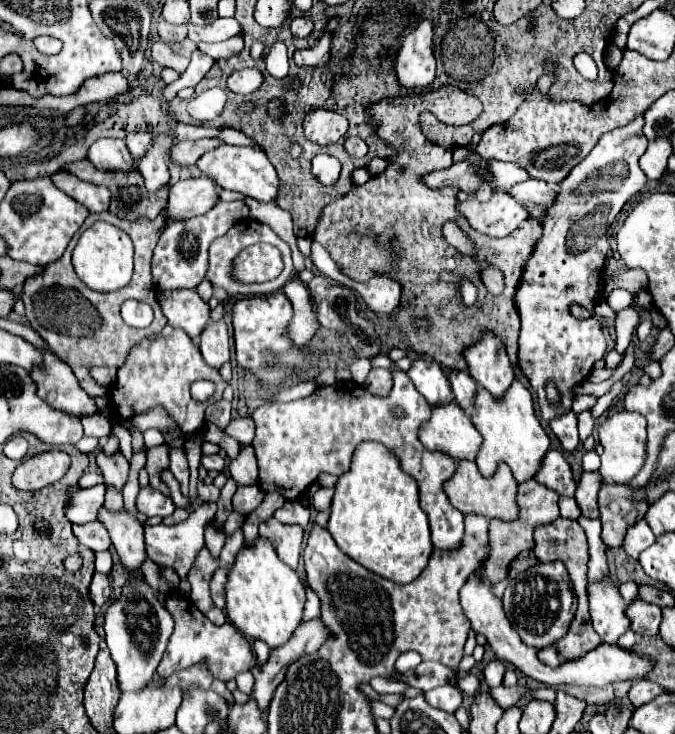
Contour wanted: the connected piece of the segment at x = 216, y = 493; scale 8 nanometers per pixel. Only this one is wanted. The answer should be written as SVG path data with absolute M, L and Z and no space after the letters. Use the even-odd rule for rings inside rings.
M202 465L198 472L198 498L200 498L200 500L218 500L218 498L220 498L220 490L218 490L214 484L206 486L203 482L203 479L207 476L208 472Z

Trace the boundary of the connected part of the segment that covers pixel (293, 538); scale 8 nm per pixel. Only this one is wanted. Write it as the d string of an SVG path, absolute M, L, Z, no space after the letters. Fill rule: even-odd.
M276 518L260 524L260 536L264 536L266 540L270 540L272 546L276 548L278 558L280 558L284 564L288 564L290 568L294 568L294 570L296 570L298 558L300 558L302 534L304 534L302 528L284 526L284 524L280 524Z

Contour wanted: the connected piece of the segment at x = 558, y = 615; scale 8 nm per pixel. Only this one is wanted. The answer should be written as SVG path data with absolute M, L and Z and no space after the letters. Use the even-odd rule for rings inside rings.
M560 560L538 562L528 570L520 572L508 582L502 606L510 624L514 626L524 644L536 650L556 644L556 640L560 640L568 632L570 622L576 614L576 594L568 578L566 566Z

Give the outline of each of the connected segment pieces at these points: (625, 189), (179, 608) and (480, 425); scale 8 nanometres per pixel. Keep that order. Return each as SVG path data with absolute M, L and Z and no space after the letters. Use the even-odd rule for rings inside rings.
M638 116L624 128L606 132L594 150L560 182L560 192L542 218L542 236L536 240L536 248L524 266L514 294L522 320L518 362L538 394L544 422L552 422L570 412L574 388L584 382L594 364L606 356L606 332L600 320L594 316L584 320L572 316L570 304L580 304L590 312L594 310L598 298L596 286L610 250L608 226L622 206L646 184L646 176L638 166L648 146L642 126L644 118ZM548 380L554 380L562 392L562 404L558 408L546 402L544 384Z
M170 594L166 598L166 608L172 614L176 626L174 626L174 634L170 636L164 658L160 662L158 676L168 678L174 672L186 670L192 664L198 664L204 660L214 678L228 682L228 680L234 680L240 672L248 672L256 666L256 656L252 654L252 646L232 624L226 622L222 626L214 626L190 600L186 600L180 594Z
M514 378L514 382L500 400L496 400L486 388L478 388L472 406L472 422L484 438L480 452L476 456L476 464L484 476L492 476L500 460L504 460L510 466L518 482L530 480L538 472L538 464L544 452L548 450L550 440L534 414L532 394L528 392L520 378Z

